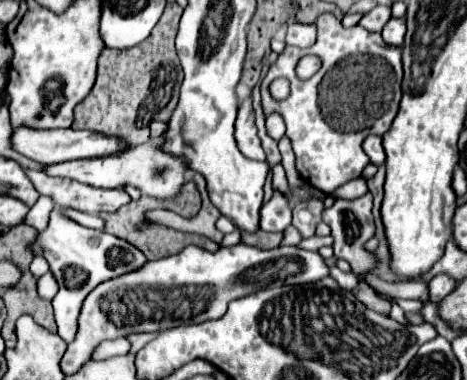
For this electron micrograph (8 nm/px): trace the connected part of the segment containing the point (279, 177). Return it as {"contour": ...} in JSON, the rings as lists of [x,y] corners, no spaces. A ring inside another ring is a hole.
{"contour":[[[280,163],[272,167],[272,175],[274,175],[274,189],[278,189],[278,191],[282,191],[290,197],[290,189],[288,189],[288,183],[286,183],[286,171]]]}

